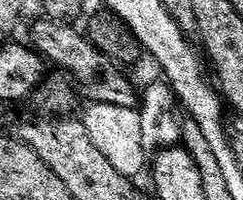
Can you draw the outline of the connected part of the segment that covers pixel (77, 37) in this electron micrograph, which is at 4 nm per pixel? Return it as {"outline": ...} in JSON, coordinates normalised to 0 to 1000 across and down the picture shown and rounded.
{"outline":[[[198,95],[165,100],[136,125],[132,240],[148,245],[206,330],[239,325],[255,345],[255,355],[247,350],[255,370],[288,365],[288,375],[267,375],[292,390],[296,420],[325,450],[329,480],[337,465],[354,485],[354,510],[391,525],[523,535],[527,545],[568,540],[572,445],[560,445],[498,370],[494,335],[461,305],[465,285],[444,260],[403,240],[370,190],[366,210],[325,150],[300,145],[317,135],[296,120],[239,115]]]}

